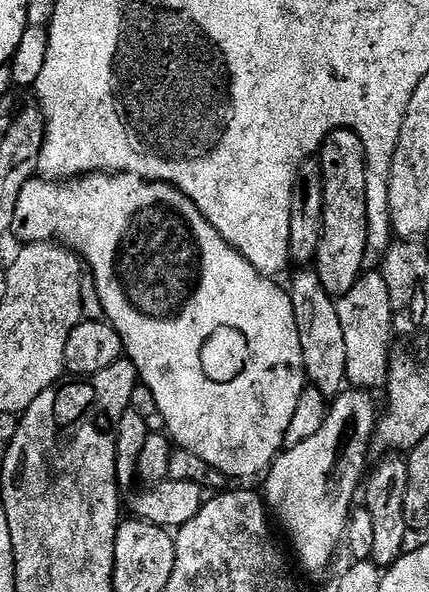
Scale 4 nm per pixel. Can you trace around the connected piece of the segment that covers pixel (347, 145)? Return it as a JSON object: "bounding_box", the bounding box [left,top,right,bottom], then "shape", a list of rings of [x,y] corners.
{"bounding_box":[313,128,370,298],"shape":[[[337,128],[326,135],[320,149],[324,182],[324,230],[313,262],[324,290],[333,298],[342,297],[363,275],[366,239],[370,233],[365,206],[366,151],[350,128]]]}

